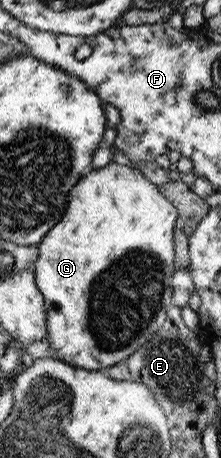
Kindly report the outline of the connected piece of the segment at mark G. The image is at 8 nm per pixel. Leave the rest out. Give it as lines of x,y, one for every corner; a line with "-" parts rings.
128,161
110,162
103,168
92,169
87,174
81,186
73,188
68,195
67,212
61,220
53,226
48,236
40,242
40,250
37,252
34,266
36,271
36,283
43,292
45,306
47,307
47,342
55,350
54,358
71,366
83,367
85,370
107,370
107,368
131,357
141,345
144,345
157,330
165,323
165,310
171,304
171,276
175,272
173,268
173,228
176,228
179,211
168,197
160,190
159,186
147,180
137,168
133,168

